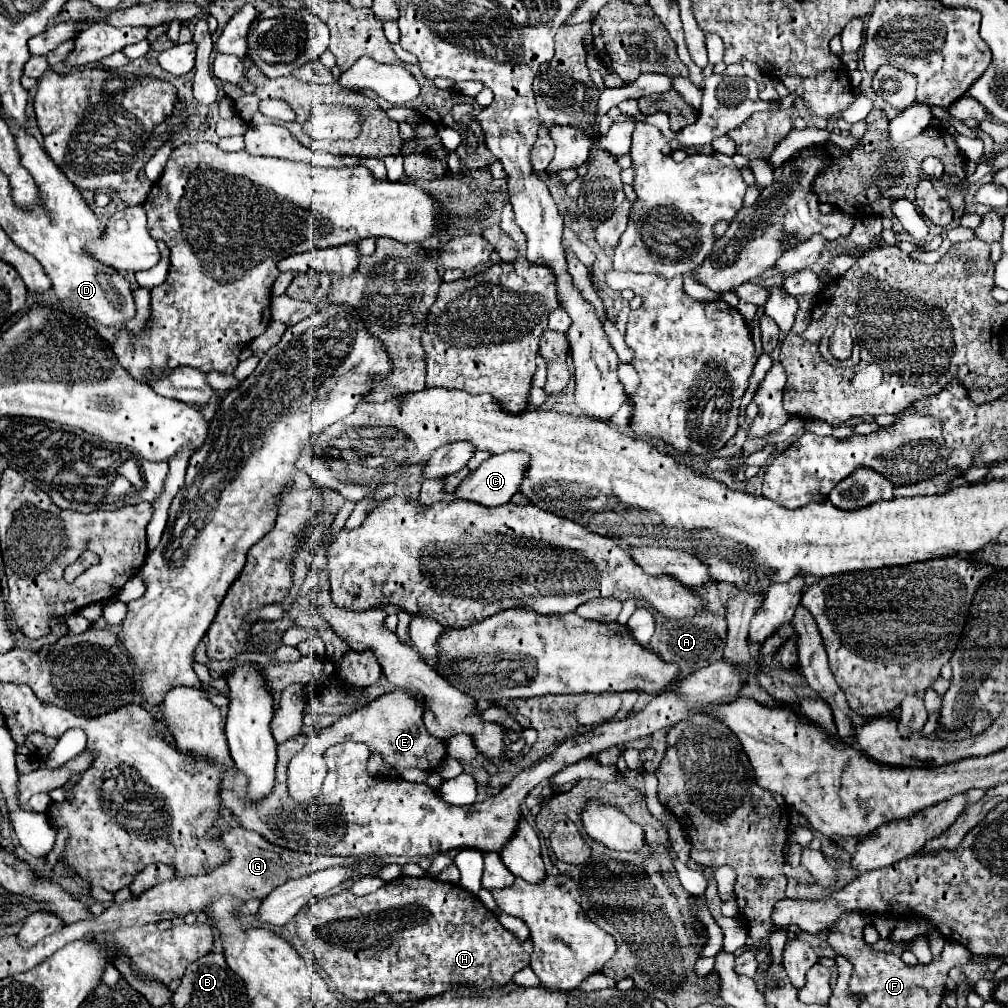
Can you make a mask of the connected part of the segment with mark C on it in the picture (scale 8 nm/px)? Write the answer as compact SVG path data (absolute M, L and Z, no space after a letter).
M507 451L507 453L501 453L501 455L493 455L489 457L487 461L483 461L475 471L471 471L463 481L461 485L457 487L455 495L461 497L461 499L469 499L469 501L477 501L481 505L487 505L487 507L497 507L497 505L503 505L503 503L509 503L511 497L519 491L521 487L521 481L523 481L523 475L525 471L529 469L529 455L523 453L523 451Z

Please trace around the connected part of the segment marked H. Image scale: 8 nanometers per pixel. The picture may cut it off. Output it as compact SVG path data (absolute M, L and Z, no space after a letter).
M397 877L393 881L389 881L385 887L377 889L375 893L369 893L365 897L355 897L349 889L339 891L335 897L325 897L319 899L317 903L313 903L307 911L307 915L297 923L297 935L301 937L301 941L313 951L315 961L319 963L319 967L329 975L329 979L335 983L337 991L347 997L349 1001L371 1001L375 995L387 995L393 1003L401 1005L407 1001L421 1001L421 997L433 997L433 993L443 993L445 989L449 989L451 981L461 981L461 983L471 983L475 987L503 987L507 985L513 975L517 971L521 971L523 967L529 965L531 961L531 953L533 953L533 941L531 939L519 939L515 937L511 931L507 931L499 919L495 917L493 911L489 911L477 895L469 893L467 889L459 887L459 885L451 885L451 883L443 883L439 879L433 877Z

